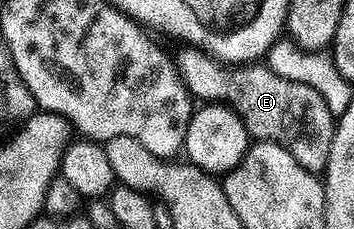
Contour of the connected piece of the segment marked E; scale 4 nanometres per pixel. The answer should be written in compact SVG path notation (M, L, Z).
M180 47L174 53L174 64L189 94L200 103L223 103L235 109L243 121L249 138L256 141L277 141L302 167L323 174L328 167L330 147L334 143L337 118L333 117L326 99L306 87L282 79L264 63L225 63L195 47Z

